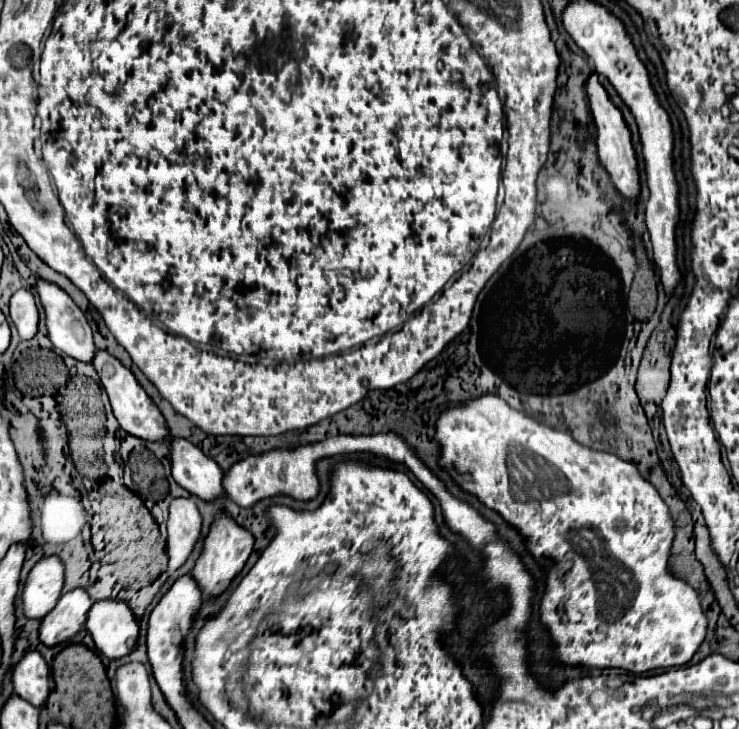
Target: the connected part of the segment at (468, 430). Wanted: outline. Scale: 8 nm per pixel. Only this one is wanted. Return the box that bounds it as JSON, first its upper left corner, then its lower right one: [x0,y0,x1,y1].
[435,395,707,673]

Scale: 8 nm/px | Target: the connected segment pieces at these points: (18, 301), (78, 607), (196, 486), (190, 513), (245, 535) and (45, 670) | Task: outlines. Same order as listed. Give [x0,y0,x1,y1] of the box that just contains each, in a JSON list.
[[11,289,39,341],[41,589,93,647],[171,439,225,501],[167,499,203,571],[193,513,253,599],[13,651,49,707]]

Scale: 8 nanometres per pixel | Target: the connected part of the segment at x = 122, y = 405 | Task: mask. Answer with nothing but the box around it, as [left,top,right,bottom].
[93,351,173,443]

